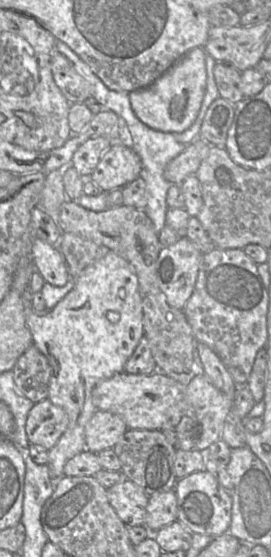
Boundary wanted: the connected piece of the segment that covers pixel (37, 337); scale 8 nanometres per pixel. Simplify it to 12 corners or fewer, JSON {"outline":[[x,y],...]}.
{"outline":[[110,250],[50,310],[24,312],[69,418],[55,482],[86,450],[93,388],[144,336],[138,278]]}

